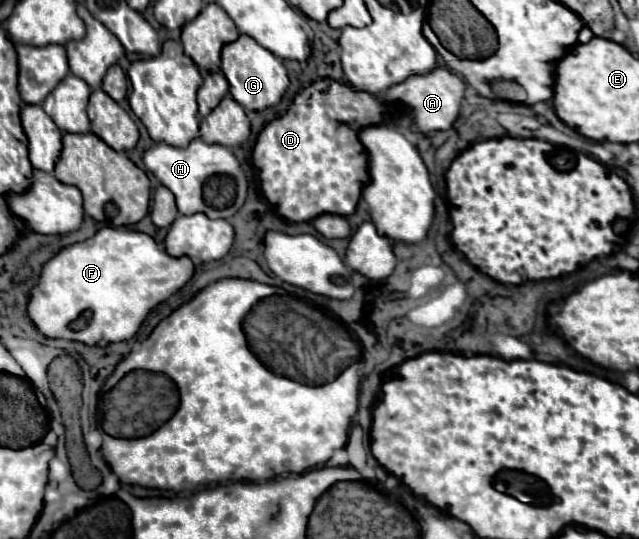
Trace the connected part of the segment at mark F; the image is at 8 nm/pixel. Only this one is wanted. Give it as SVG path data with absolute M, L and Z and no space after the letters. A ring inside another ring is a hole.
M102 227L100 231L94 233L94 237L60 249L58 255L54 255L42 265L40 279L30 289L26 313L30 321L36 325L36 329L50 339L68 339L68 341L80 341L86 345L104 347L108 343L132 339L138 333L146 315L158 303L166 301L172 293L176 293L192 277L192 273L194 273L194 265L188 257L174 259L166 255L166 251L160 249L150 235L132 229ZM84 311L92 313L88 325L82 331L68 329L68 323L74 321Z

